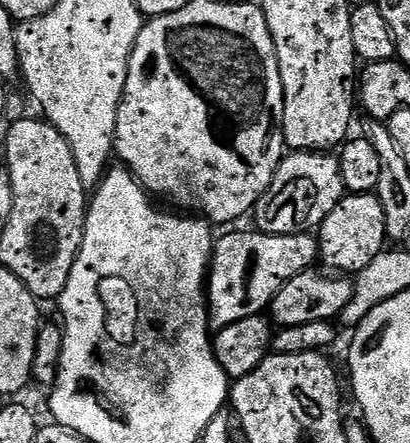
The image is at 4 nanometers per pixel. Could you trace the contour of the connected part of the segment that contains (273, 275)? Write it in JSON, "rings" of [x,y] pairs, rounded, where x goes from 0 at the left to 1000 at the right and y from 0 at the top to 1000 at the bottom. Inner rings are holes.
{"rings":[[[610,521],[563,524],[522,544],[510,630],[500,641],[505,718],[517,743],[556,740],[568,727],[588,727],[588,718],[649,707],[676,655],[780,585],[776,540],[756,521],[702,533]]]}

